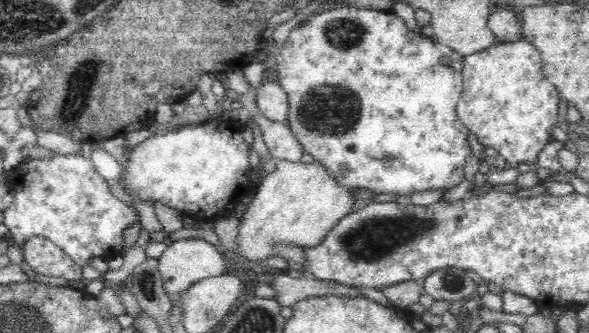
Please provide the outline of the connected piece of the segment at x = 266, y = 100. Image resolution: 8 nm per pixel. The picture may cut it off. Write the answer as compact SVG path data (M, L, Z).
M263 80L257 89L256 104L259 112L271 122L287 122L288 96L276 81Z

